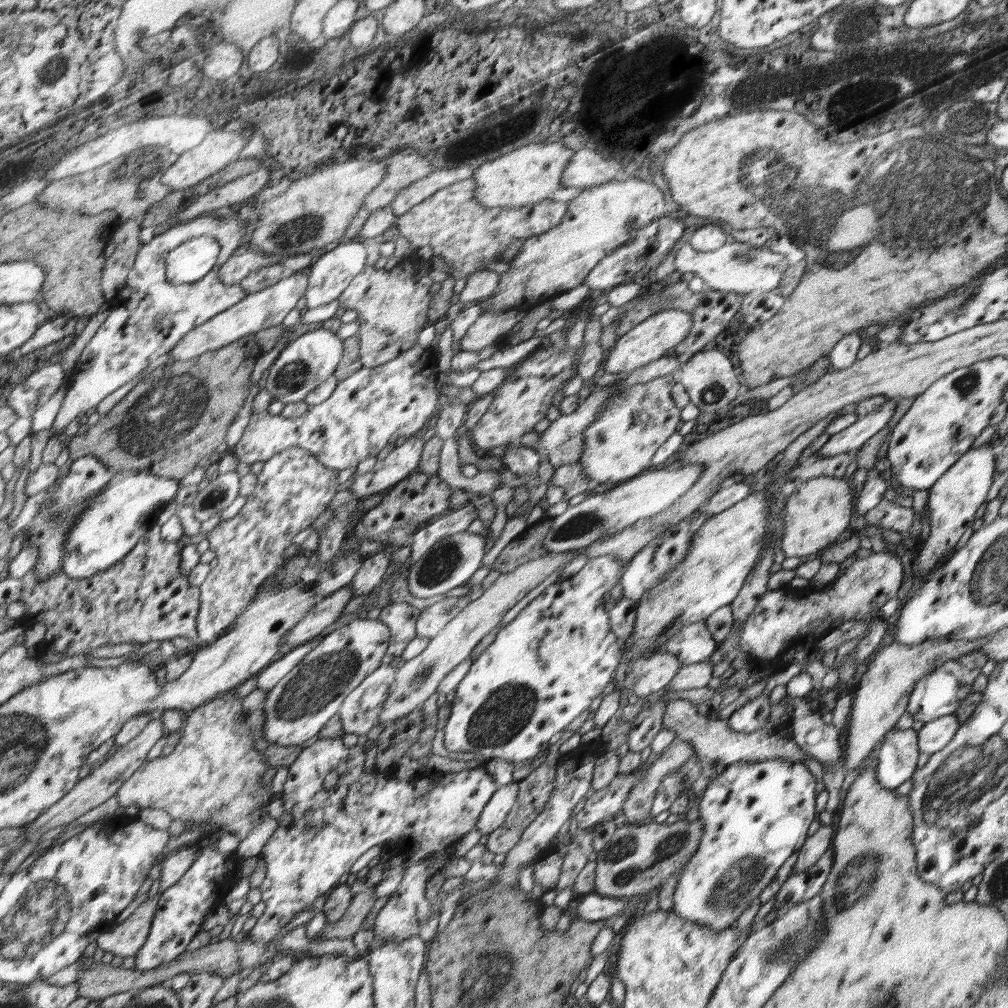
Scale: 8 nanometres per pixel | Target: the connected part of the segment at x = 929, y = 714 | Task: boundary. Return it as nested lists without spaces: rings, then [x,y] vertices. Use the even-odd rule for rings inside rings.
[[[974,650],[970,654],[964,654],[964,656],[940,664],[926,678],[922,676],[918,680],[914,691],[910,694],[909,707],[906,708],[906,711],[912,715],[914,720],[922,721],[925,724],[947,716],[947,714],[953,714],[958,709],[960,701],[973,693],[972,684],[980,676],[982,667],[987,660],[988,656],[984,652]]]

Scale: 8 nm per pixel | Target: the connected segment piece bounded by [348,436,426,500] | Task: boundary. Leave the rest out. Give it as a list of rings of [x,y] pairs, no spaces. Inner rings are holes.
[[[410,436],[404,444],[393,446],[381,459],[376,461],[374,468],[366,474],[358,474],[354,484],[348,490],[356,493],[360,500],[367,499],[383,489],[391,488],[410,474],[417,472],[418,461],[426,440]]]

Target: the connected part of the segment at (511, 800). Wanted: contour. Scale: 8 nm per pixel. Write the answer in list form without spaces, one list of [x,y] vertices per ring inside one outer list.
[[[512,782],[507,786],[502,786],[502,789],[494,794],[489,800],[489,804],[486,804],[485,810],[481,812],[478,824],[475,824],[480,834],[489,835],[506,820],[510,809],[518,798],[518,792],[518,782]]]

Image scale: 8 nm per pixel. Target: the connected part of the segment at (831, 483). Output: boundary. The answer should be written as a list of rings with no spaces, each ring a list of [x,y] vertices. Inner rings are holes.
[[[820,476],[803,481],[802,484],[785,499],[783,508],[783,526],[781,548],[788,558],[810,556],[824,548],[829,548],[840,534],[850,526],[854,518],[854,494],[852,482],[848,477],[834,478]]]

